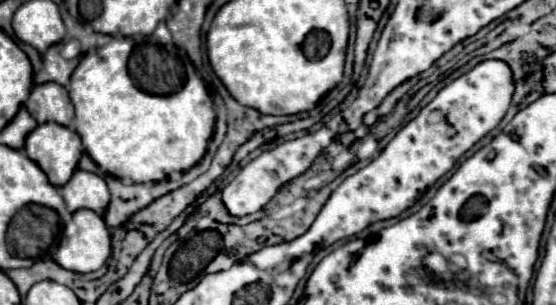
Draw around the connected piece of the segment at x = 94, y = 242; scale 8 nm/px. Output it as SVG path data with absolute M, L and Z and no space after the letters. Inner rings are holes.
M92 210L74 212L72 220L64 228L64 236L54 254L54 260L70 272L86 274L86 272L98 270L108 260L108 256L110 256L110 230L108 230L106 222Z

